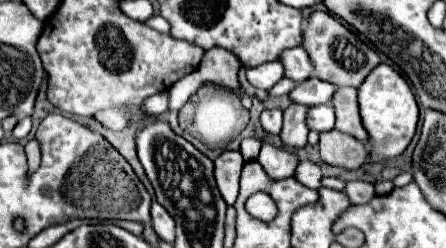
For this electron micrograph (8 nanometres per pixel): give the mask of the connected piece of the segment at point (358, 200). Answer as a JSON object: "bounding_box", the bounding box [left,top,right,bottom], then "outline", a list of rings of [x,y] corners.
{"bounding_box":[345,182,375,204],"outline":[[[347,182],[345,194],[351,204],[365,204],[375,196],[375,190],[371,182]]]}

